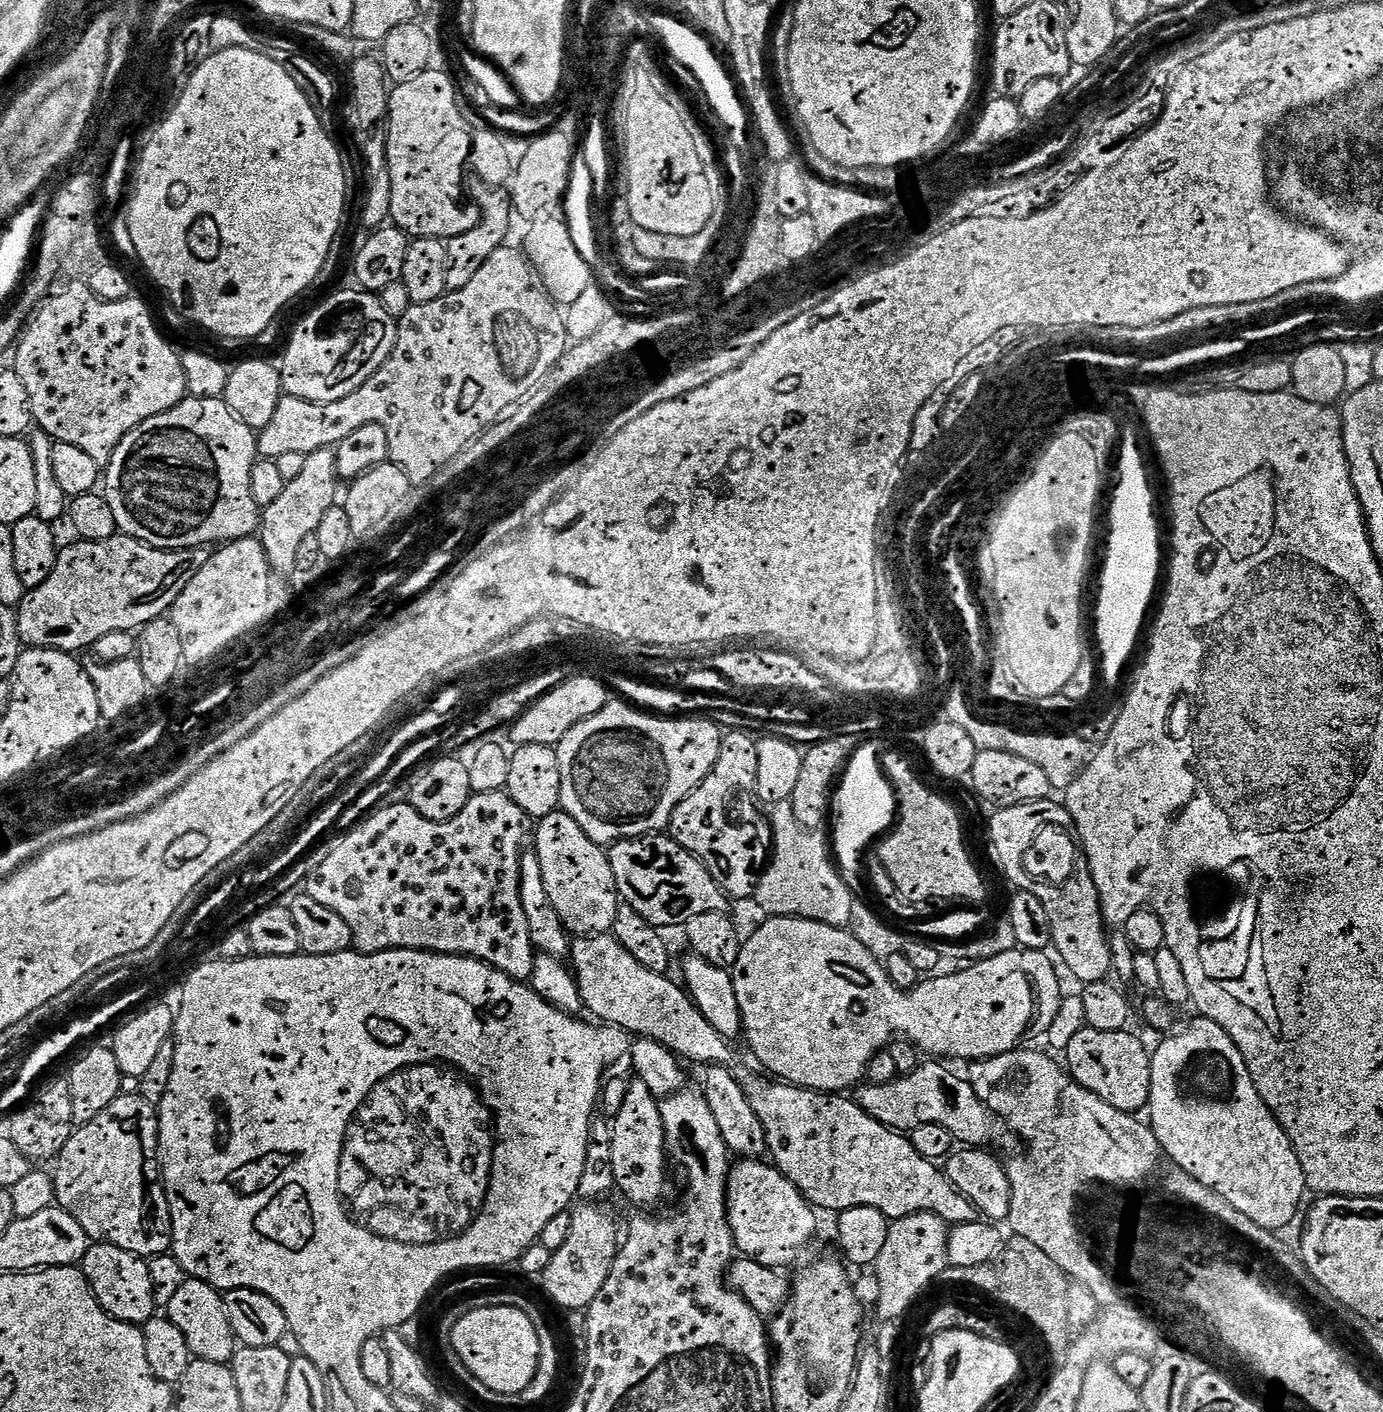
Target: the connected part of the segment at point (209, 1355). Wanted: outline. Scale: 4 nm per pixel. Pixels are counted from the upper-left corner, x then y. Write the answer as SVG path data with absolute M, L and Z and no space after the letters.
M184 1279L182 1286L174 1293L174 1298L170 1298L166 1315L174 1322L174 1326L178 1326L178 1330L182 1330L182 1334L186 1334L186 1342L195 1359L231 1365L238 1341L227 1302L217 1288L201 1280Z

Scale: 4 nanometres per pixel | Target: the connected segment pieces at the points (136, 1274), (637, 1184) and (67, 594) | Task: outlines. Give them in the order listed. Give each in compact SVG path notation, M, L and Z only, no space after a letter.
M96 1242L83 1258L82 1271L96 1300L114 1319L143 1326L151 1316L157 1315L154 1282L150 1282L150 1270L145 1257L135 1256L130 1250L122 1250L107 1242Z
M633 1079L628 1086L626 1102L622 1102L622 1110L611 1121L612 1141L614 1142L614 1178L616 1188L624 1191L624 1196L632 1204L641 1204L641 1209L648 1210L668 1192L668 1168L670 1157L664 1144L664 1127L660 1113L660 1100L650 1090L646 1090L646 1082Z
M117 534L105 540L77 539L75 543L70 545L69 548L61 547L59 549L56 565L54 566L54 574L50 574L50 578L46 578L46 582L42 582L42 586L25 591L24 598L18 605L16 621L20 626L20 639L28 648L53 648L59 652L76 654L79 653L79 648L91 649L98 642L98 638L106 638L106 634L114 634L114 630L136 632L143 628L144 625L149 624L150 621L161 619L171 609L178 598L178 594L182 594L182 590L186 590L190 578L194 578L194 574L198 574L198 570L202 570L202 566L206 566L206 562L210 562L213 554L213 549L208 546L203 548L178 549L155 548L152 544L147 544L138 538L123 534Z

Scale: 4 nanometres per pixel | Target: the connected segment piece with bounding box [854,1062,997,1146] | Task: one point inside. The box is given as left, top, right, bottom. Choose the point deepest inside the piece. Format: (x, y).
(934, 1095)

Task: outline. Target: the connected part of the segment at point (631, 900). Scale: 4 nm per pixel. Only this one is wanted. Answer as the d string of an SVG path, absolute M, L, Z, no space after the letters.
M671 835L629 836L611 845L607 854L619 899L634 906L655 928L687 926L698 914L729 911L730 897L714 882L708 867Z

